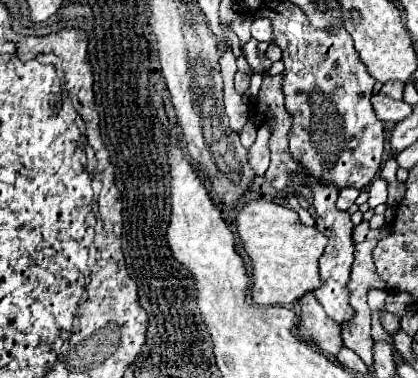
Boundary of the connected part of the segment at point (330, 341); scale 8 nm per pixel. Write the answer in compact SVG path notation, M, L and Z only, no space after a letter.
M308 293L300 299L302 303L302 315L300 315L300 335L304 339L312 339L318 343L318 347L324 353L330 355L338 355L340 347L344 347L344 341L340 339L340 325L332 319L328 319L328 315L324 313L324 309L320 307L320 303L316 303L314 295Z

